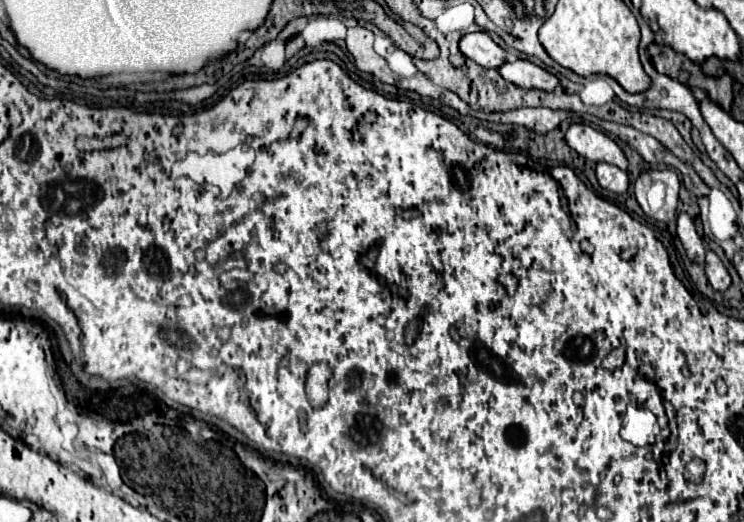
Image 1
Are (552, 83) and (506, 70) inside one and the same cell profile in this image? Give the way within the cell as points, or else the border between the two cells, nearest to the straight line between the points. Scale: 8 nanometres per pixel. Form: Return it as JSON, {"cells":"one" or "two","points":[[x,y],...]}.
{"cells":"one","points":[[538,76]]}

